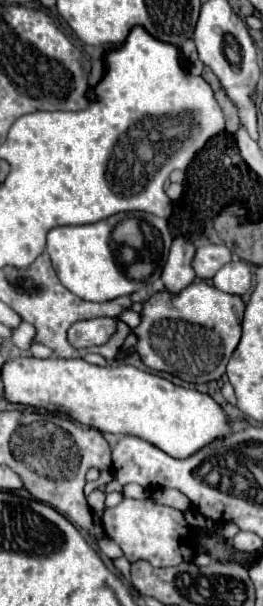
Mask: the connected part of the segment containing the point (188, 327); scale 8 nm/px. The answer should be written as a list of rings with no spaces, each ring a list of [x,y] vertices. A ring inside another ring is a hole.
[[[204,281],[192,283],[182,289],[180,295],[170,295],[168,291],[152,295],[144,303],[142,323],[134,329],[134,333],[138,333],[142,363],[150,369],[172,373],[188,383],[218,381],[226,373],[226,365],[240,343],[244,307],[238,295],[222,293]],[[206,333],[216,333],[218,337],[208,337]]]

